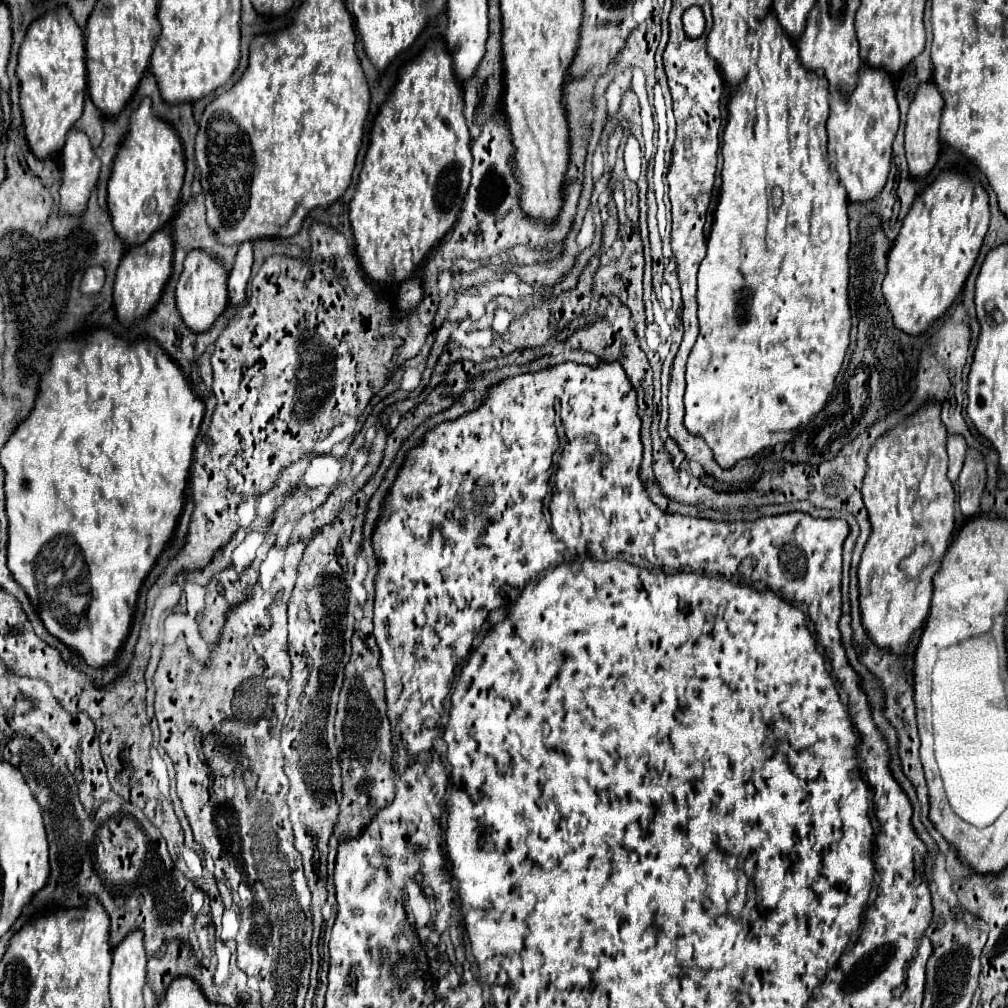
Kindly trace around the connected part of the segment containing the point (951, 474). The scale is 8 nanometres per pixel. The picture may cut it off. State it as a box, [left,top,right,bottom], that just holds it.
[948,435,968,483]

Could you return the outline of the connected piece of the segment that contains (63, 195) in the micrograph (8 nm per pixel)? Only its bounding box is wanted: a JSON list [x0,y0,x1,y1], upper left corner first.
[60,129,100,213]

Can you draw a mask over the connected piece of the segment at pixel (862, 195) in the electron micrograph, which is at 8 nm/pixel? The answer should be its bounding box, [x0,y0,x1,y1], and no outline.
[828,63,898,201]

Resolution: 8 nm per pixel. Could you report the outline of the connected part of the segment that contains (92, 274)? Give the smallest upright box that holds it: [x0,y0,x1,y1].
[80,267,104,295]

